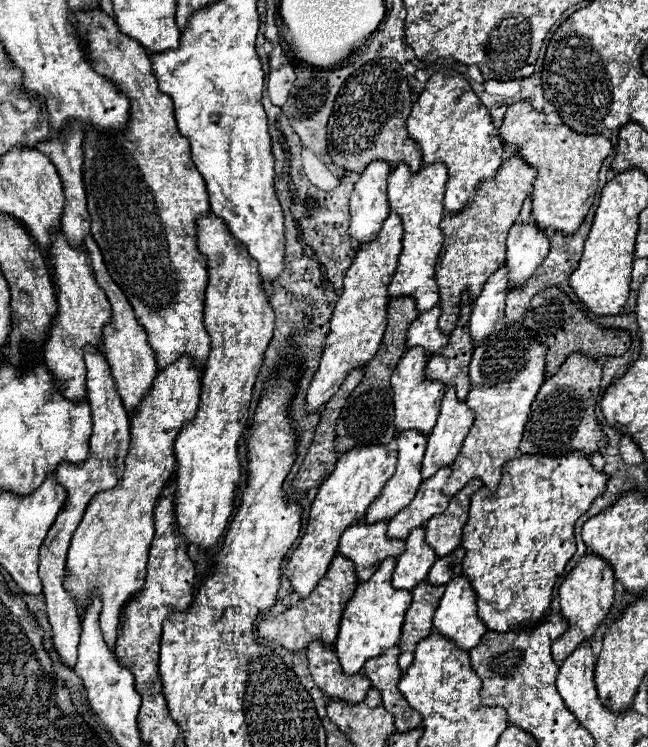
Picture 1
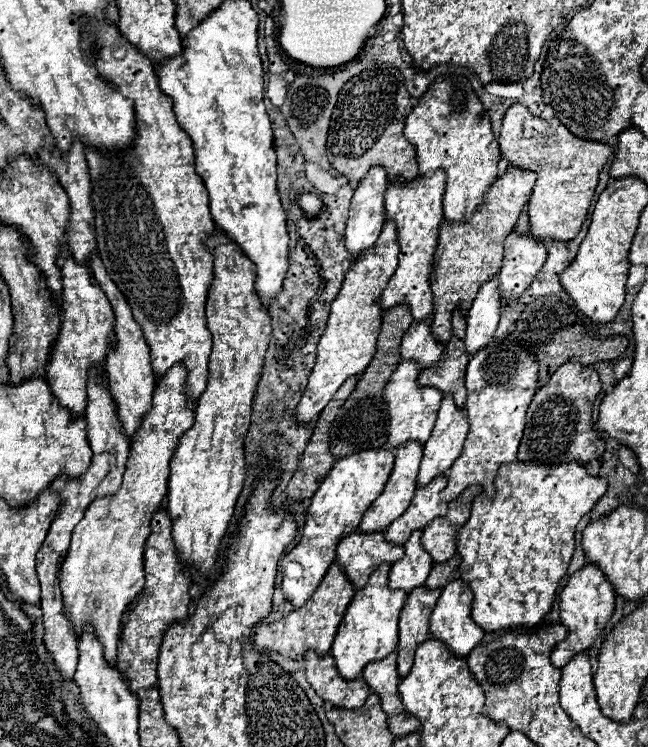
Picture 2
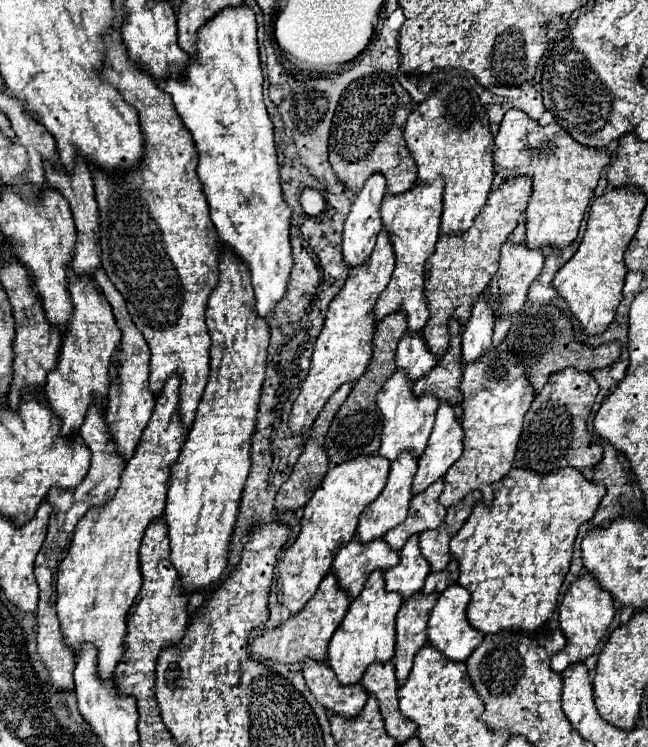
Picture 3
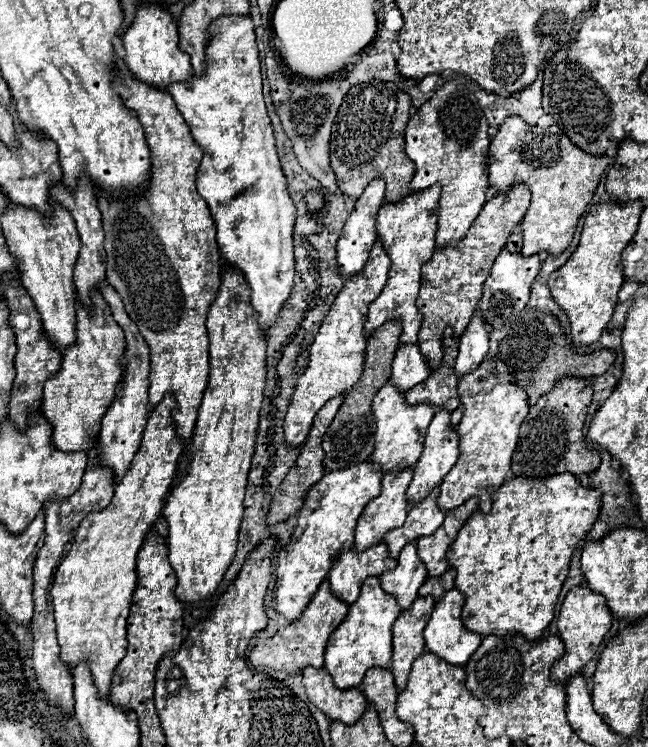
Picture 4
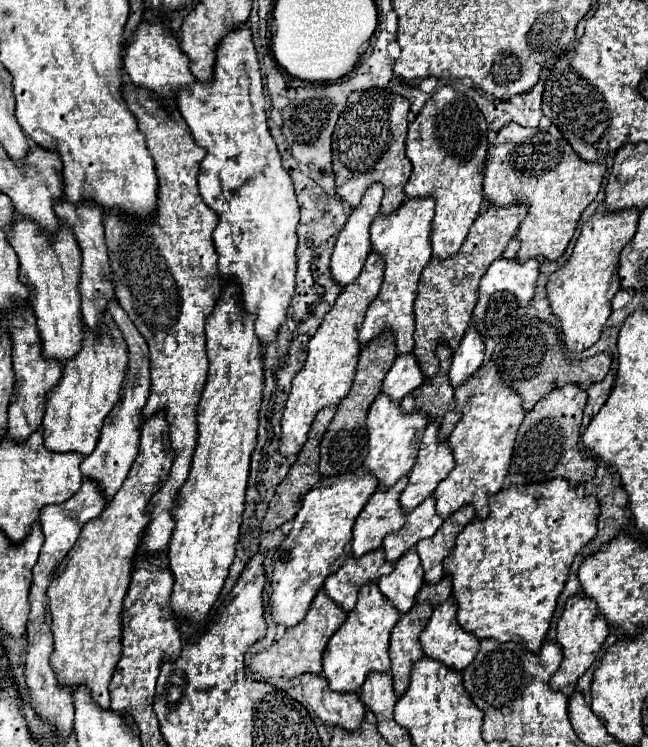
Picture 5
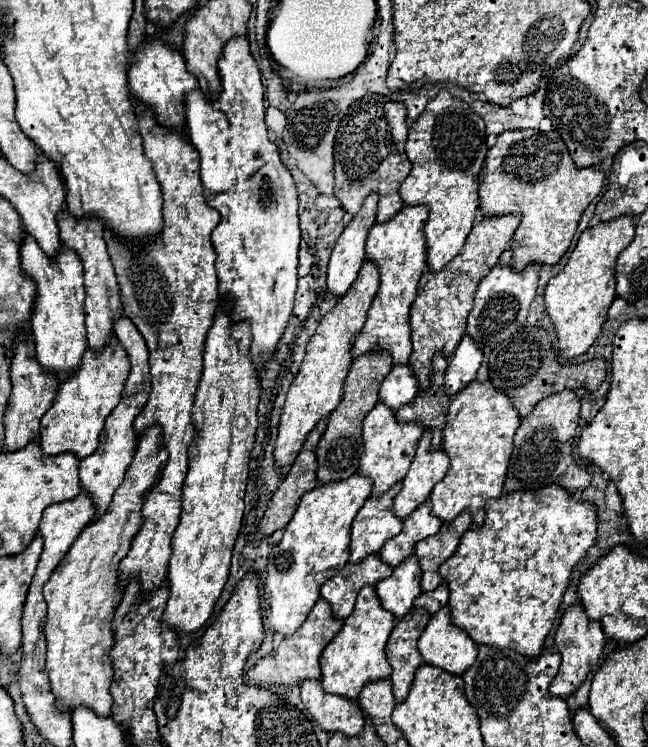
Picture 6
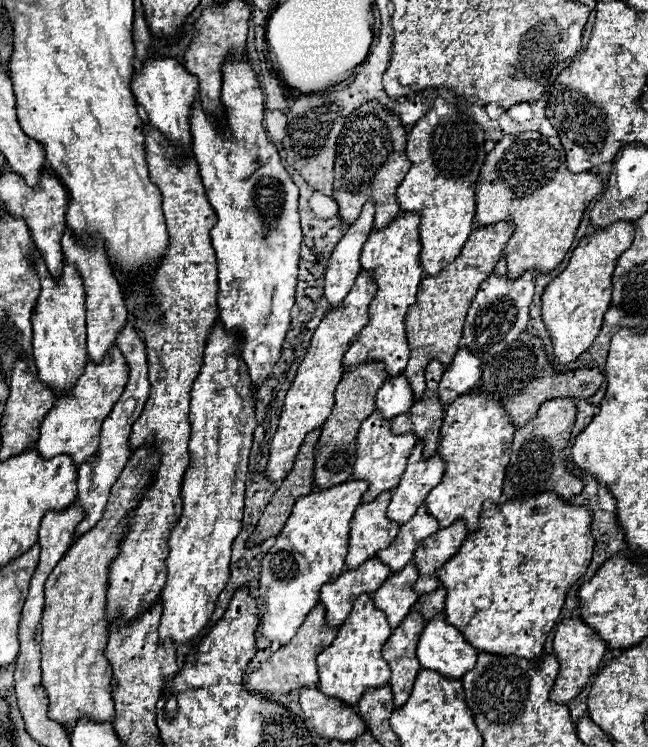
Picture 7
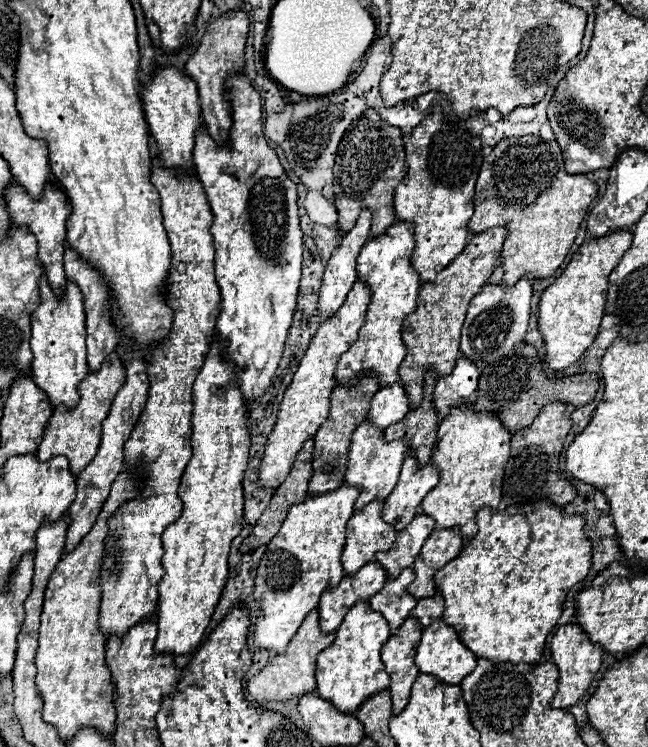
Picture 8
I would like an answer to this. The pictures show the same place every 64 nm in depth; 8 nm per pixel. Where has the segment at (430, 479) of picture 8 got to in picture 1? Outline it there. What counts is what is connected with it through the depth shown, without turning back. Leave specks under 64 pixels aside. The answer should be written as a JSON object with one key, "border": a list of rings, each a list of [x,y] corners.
{"border":[[[448,388],[440,406],[438,422],[428,436],[428,446],[422,462],[424,480],[428,478],[428,474],[434,474],[442,466],[452,464],[452,460],[460,452],[460,446],[472,422],[474,422],[474,412],[468,408],[466,402],[460,402],[456,398],[454,388]]]}

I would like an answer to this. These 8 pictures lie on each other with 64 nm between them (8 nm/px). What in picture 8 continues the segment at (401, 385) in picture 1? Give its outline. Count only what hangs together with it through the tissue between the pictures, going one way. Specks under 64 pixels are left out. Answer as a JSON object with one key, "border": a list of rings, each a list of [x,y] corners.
{"border":[[[368,420],[356,428],[356,432],[352,434],[352,448],[348,454],[348,470],[346,470],[346,478],[344,478],[346,484],[362,488],[362,492],[354,504],[356,510],[362,510],[366,504],[370,504],[376,498],[386,498],[394,490],[406,454],[408,454],[406,440],[388,442],[384,438],[384,430],[372,426]]]}

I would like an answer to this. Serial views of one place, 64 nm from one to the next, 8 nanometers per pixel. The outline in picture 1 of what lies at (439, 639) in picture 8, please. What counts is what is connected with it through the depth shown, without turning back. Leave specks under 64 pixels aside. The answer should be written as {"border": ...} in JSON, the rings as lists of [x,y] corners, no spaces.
{"border":[[[456,576],[446,584],[446,592],[434,614],[434,632],[454,640],[462,650],[478,646],[480,638],[488,632],[478,616],[476,592],[466,576]]]}

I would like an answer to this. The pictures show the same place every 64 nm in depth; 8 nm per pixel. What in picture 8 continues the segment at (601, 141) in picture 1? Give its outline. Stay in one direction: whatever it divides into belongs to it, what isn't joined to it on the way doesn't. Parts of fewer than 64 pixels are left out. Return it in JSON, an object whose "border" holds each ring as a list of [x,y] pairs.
{"border":[[[518,136],[518,138],[504,138],[500,140],[492,154],[484,158],[484,164],[478,174],[476,182],[476,198],[474,198],[474,216],[468,224],[472,234],[484,232],[494,226],[510,228],[510,234],[502,248],[502,266],[504,266],[504,284],[514,286],[518,278],[532,276],[532,278],[548,278],[552,276],[560,264],[564,262],[566,254],[570,252],[580,222],[588,212],[588,204],[598,196],[598,184],[584,176],[584,174],[568,174],[564,170],[562,150],[556,140],[542,140],[538,136]]]}

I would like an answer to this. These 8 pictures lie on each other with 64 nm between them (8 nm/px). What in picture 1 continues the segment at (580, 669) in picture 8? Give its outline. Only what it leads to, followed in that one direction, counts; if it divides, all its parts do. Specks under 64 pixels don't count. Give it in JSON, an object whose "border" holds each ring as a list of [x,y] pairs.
{"border":[[[596,554],[582,556],[560,586],[560,612],[564,614],[564,618],[568,618],[568,630],[552,644],[552,656],[556,662],[562,662],[568,654],[572,654],[572,650],[576,650],[576,646],[594,636],[594,630],[606,618],[612,600],[614,600],[612,566],[606,564],[606,560],[598,558]]]}

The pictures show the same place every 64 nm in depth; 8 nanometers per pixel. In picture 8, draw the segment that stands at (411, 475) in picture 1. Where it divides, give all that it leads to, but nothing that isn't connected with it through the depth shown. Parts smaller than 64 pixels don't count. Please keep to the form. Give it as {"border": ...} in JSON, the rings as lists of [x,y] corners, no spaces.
{"border":[[[374,500],[362,510],[354,512],[346,526],[346,546],[342,554],[344,572],[352,576],[366,562],[374,560],[376,552],[390,550],[396,528],[382,520],[384,500]]]}

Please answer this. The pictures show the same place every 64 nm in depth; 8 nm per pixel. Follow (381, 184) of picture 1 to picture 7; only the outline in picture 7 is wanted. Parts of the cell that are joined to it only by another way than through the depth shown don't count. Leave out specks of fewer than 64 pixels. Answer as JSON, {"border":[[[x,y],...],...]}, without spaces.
{"border":[[[368,200],[362,208],[362,214],[354,224],[348,226],[342,240],[336,244],[328,266],[326,266],[326,286],[324,296],[330,302],[330,306],[340,306],[342,298],[350,292],[350,286],[354,284],[360,266],[360,250],[364,242],[368,240],[370,232],[374,228],[374,200]]]}

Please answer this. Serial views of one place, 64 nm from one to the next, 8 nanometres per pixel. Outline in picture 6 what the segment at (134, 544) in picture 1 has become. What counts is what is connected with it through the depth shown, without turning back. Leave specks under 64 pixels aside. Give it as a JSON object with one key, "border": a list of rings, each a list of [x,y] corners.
{"border":[[[156,424],[148,428],[136,448],[136,456],[124,476],[124,482],[114,492],[112,504],[106,514],[90,522],[76,538],[68,554],[52,572],[52,578],[44,584],[44,598],[48,602],[46,632],[46,672],[50,676],[52,692],[58,696],[58,706],[76,710],[80,704],[98,712],[98,716],[110,716],[112,696],[108,692],[112,682],[112,658],[114,612],[122,598],[122,586],[118,576],[118,564],[126,558],[134,536],[142,526],[142,502],[146,492],[152,490],[168,460],[168,450],[162,448],[162,428]]]}

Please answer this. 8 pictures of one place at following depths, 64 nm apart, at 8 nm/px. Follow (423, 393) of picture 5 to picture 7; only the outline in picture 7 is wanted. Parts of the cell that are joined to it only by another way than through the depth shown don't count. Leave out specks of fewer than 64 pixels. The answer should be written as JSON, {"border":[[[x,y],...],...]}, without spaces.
{"border":[[[432,360],[426,366],[426,386],[428,390],[414,406],[392,420],[392,432],[414,430],[418,440],[424,440],[424,456],[434,456],[440,438],[440,426],[444,420],[444,408],[438,396],[438,382],[444,374],[444,366],[438,360]]]}

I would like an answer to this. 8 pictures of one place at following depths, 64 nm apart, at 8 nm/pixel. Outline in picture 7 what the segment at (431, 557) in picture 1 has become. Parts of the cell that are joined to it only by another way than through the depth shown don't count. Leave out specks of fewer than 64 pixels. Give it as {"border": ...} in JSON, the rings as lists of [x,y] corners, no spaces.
{"border":[[[408,562],[400,572],[392,574],[374,592],[374,604],[378,610],[386,612],[392,628],[398,628],[400,622],[410,614],[410,608],[416,604],[420,596],[418,592],[412,590],[416,580],[418,580],[418,568],[414,566],[414,562]]]}

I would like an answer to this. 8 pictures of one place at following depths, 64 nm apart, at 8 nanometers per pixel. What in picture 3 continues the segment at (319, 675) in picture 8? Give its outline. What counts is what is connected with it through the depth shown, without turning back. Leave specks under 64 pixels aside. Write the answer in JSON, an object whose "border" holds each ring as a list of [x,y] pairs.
{"border":[[[374,570],[360,596],[350,602],[348,614],[344,616],[342,624],[334,632],[328,644],[328,662],[336,672],[340,684],[356,684],[360,682],[366,666],[372,662],[388,662],[394,656],[396,648],[396,614],[402,606],[400,594],[390,594],[384,588],[384,570]]]}

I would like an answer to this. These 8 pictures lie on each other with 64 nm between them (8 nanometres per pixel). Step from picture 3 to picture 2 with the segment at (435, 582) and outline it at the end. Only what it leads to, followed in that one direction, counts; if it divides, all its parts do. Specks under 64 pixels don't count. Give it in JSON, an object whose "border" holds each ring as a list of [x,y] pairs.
{"border":[[[454,554],[450,560],[446,560],[442,564],[434,564],[426,578],[426,586],[428,588],[444,588],[452,580],[458,580],[460,578],[460,558],[458,556],[460,554]]]}

